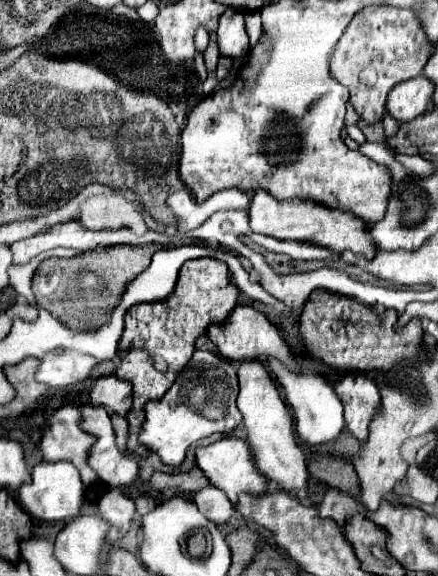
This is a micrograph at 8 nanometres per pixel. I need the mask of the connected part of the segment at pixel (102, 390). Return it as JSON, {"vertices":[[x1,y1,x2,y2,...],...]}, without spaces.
{"vertices":[[101,377,91,389,91,403,95,407,103,405,119,417,127,417,131,411,131,385,127,381,111,377]]}

